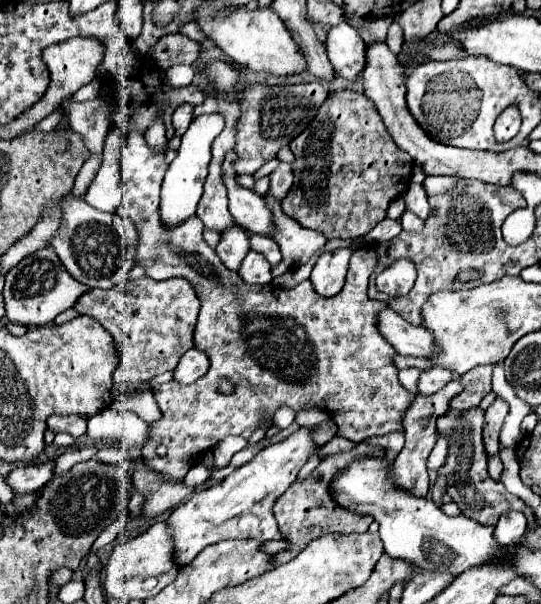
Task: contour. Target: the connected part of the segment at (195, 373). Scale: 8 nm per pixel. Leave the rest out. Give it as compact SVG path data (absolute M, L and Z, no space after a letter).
M193 347L181 357L181 363L173 371L173 377L175 377L175 381L181 381L181 383L193 383L201 375L205 375L207 369L209 369L207 353L203 349Z

